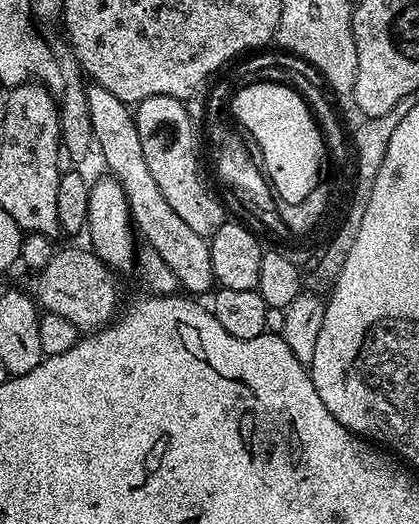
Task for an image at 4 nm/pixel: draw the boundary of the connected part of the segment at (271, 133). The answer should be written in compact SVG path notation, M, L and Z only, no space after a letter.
M254 82L232 92L233 115L253 138L252 146L276 198L282 203L303 201L322 182L321 162L327 159L318 120L309 112L311 107L304 96L288 83Z

